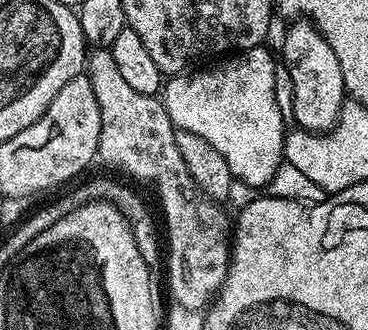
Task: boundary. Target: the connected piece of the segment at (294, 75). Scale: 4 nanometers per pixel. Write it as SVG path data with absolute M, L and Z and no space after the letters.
M299 18L287 24L288 32L284 35L284 63L288 66L288 79L292 82L292 115L296 118L295 126L301 131L323 133L336 126L340 119L340 110L346 102L346 92L342 81L342 65L334 57L334 49L326 45L326 37L306 19Z

